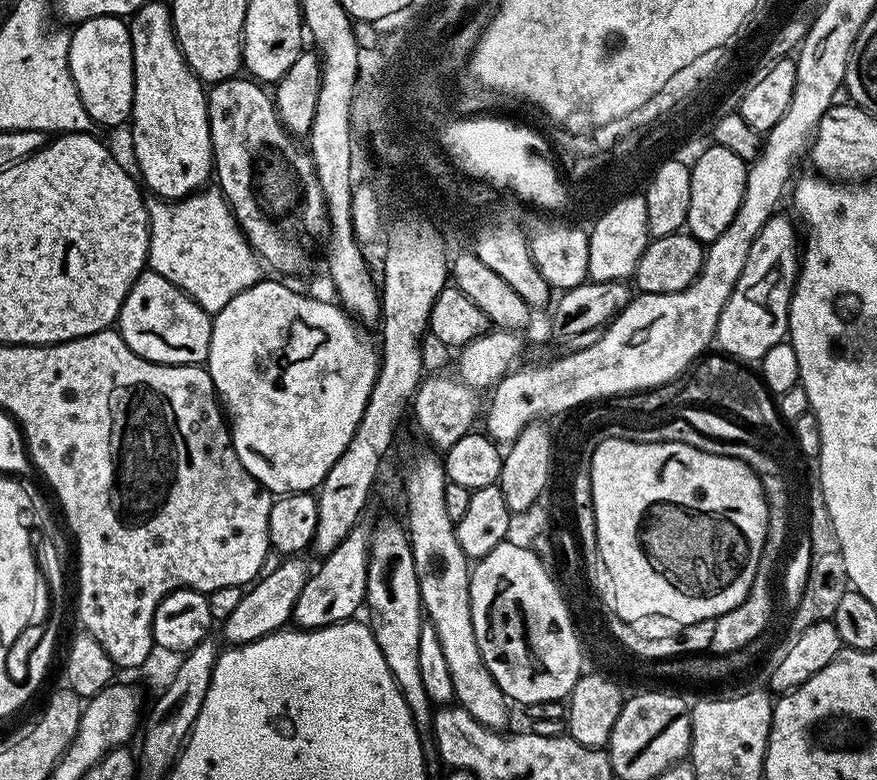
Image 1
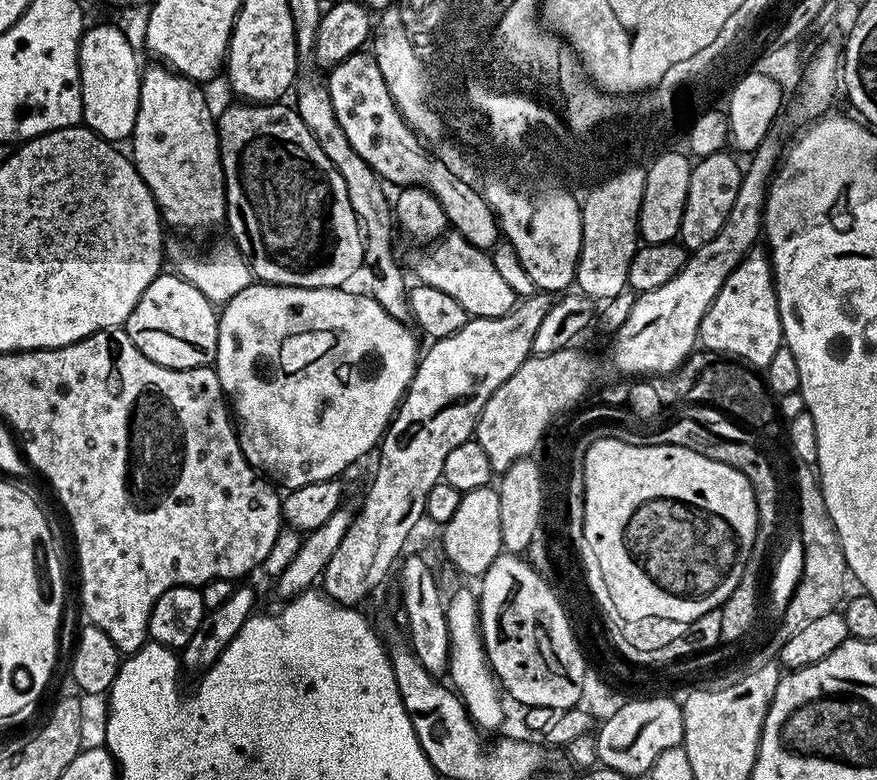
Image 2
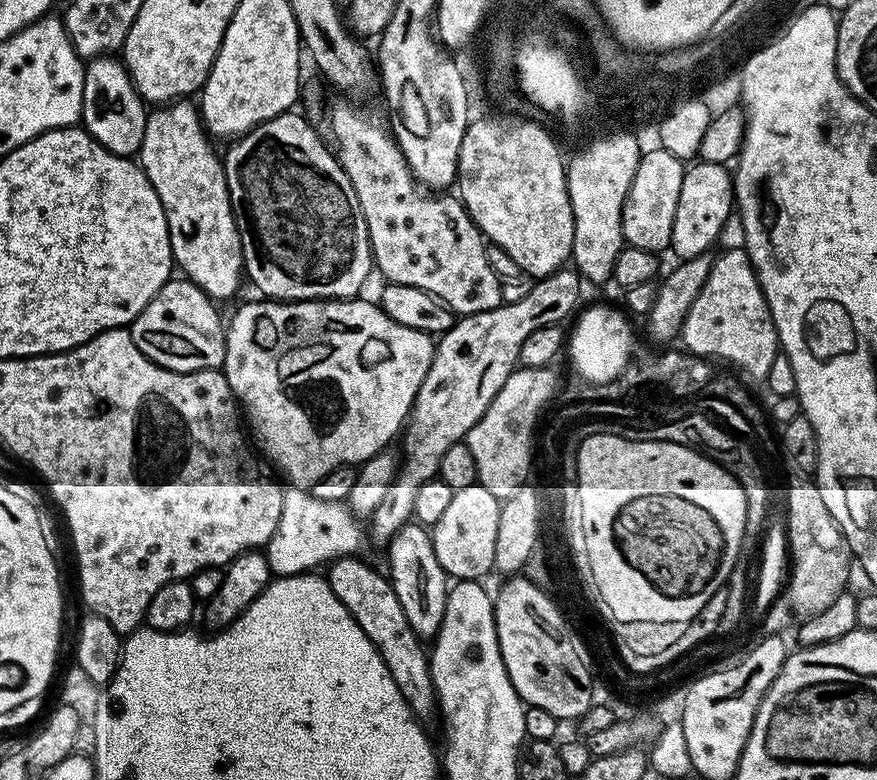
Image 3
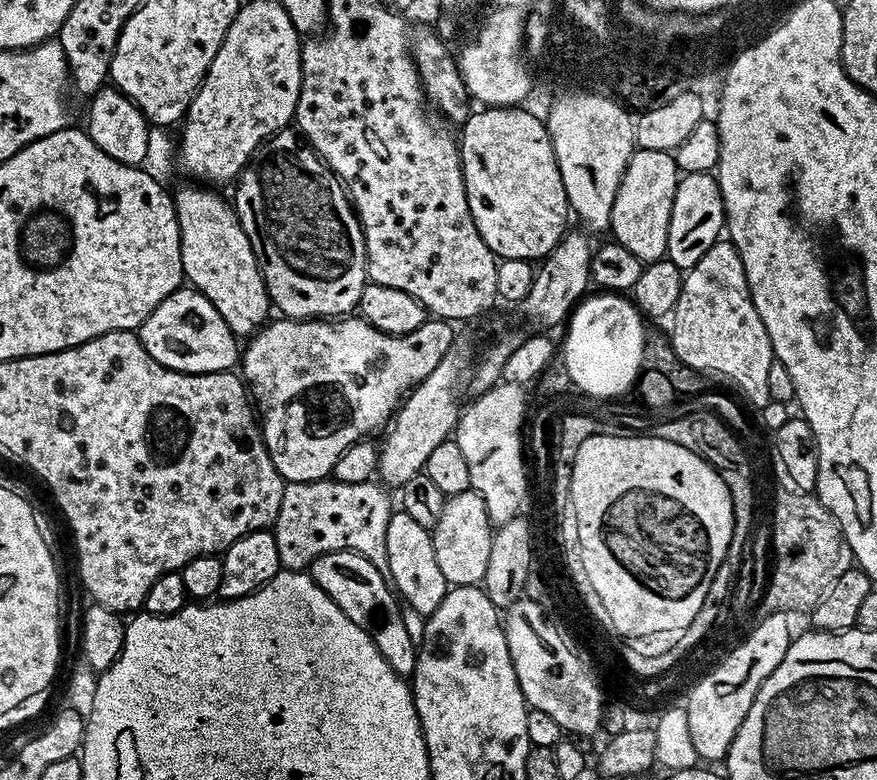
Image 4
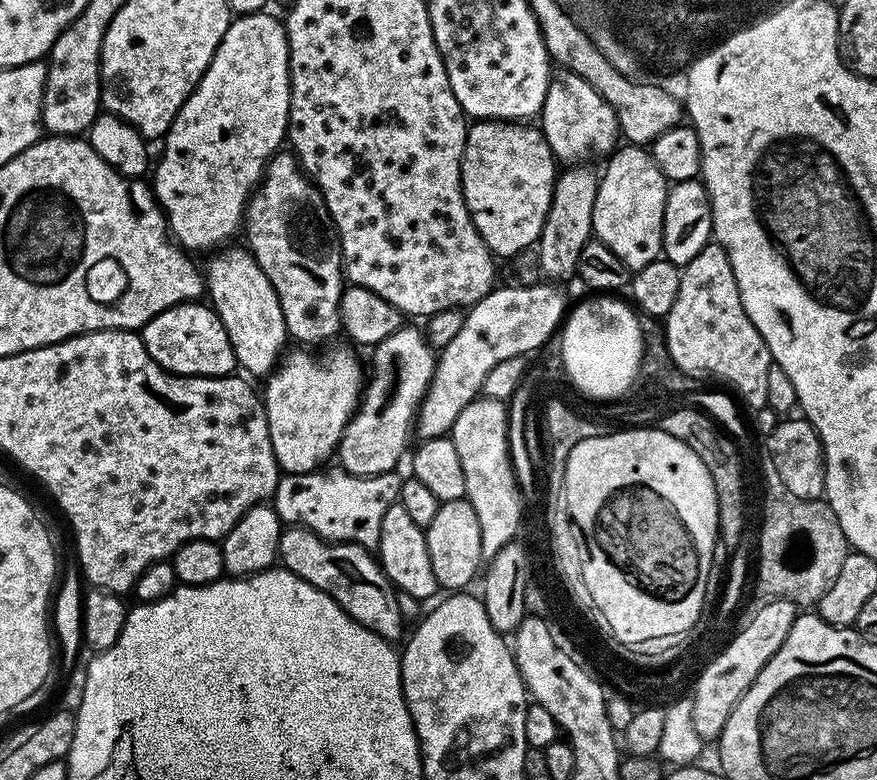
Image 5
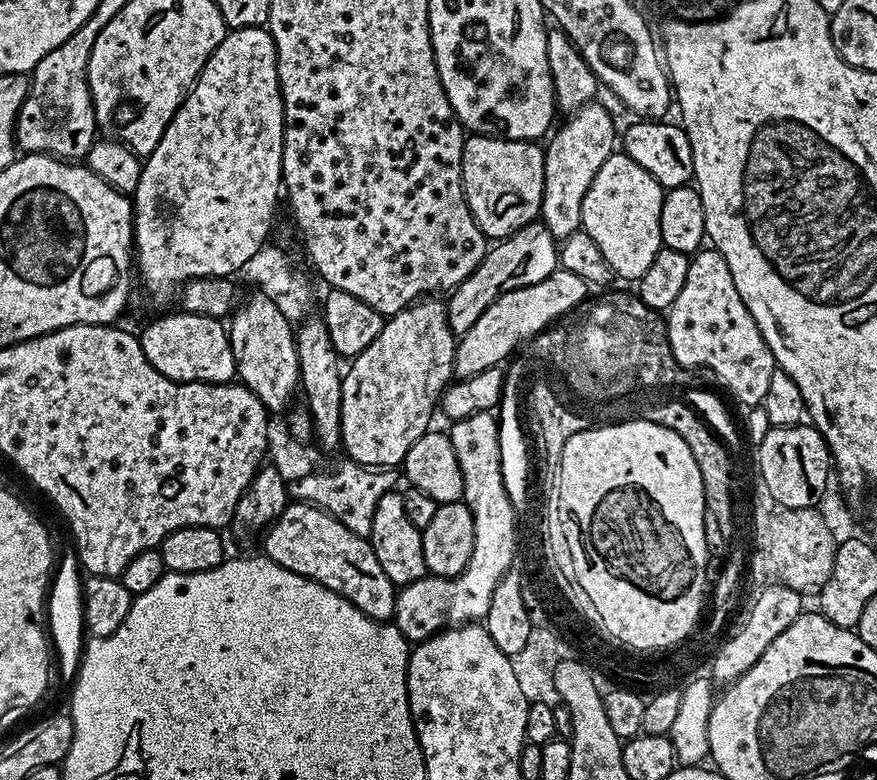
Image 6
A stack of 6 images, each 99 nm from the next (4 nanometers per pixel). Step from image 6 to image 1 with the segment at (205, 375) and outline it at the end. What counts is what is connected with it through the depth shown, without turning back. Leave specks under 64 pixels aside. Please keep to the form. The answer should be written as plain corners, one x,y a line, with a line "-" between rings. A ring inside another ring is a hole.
151,270
141,272
140,277
132,283
126,298
120,307
118,317
118,331
120,336
142,358
155,364
198,364
203,365
210,350
210,334
212,333
212,316
202,310
178,286
174,286
162,274

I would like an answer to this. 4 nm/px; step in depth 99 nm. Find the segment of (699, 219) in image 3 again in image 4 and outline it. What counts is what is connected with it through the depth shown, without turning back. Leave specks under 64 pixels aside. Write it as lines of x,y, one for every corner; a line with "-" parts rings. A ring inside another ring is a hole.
712,172
683,173
674,190
674,206
670,206
670,234
666,258
682,270
693,268
698,258
702,258
702,254
706,254
706,250
710,250
710,246
714,246
721,239
725,228
722,190
715,175

